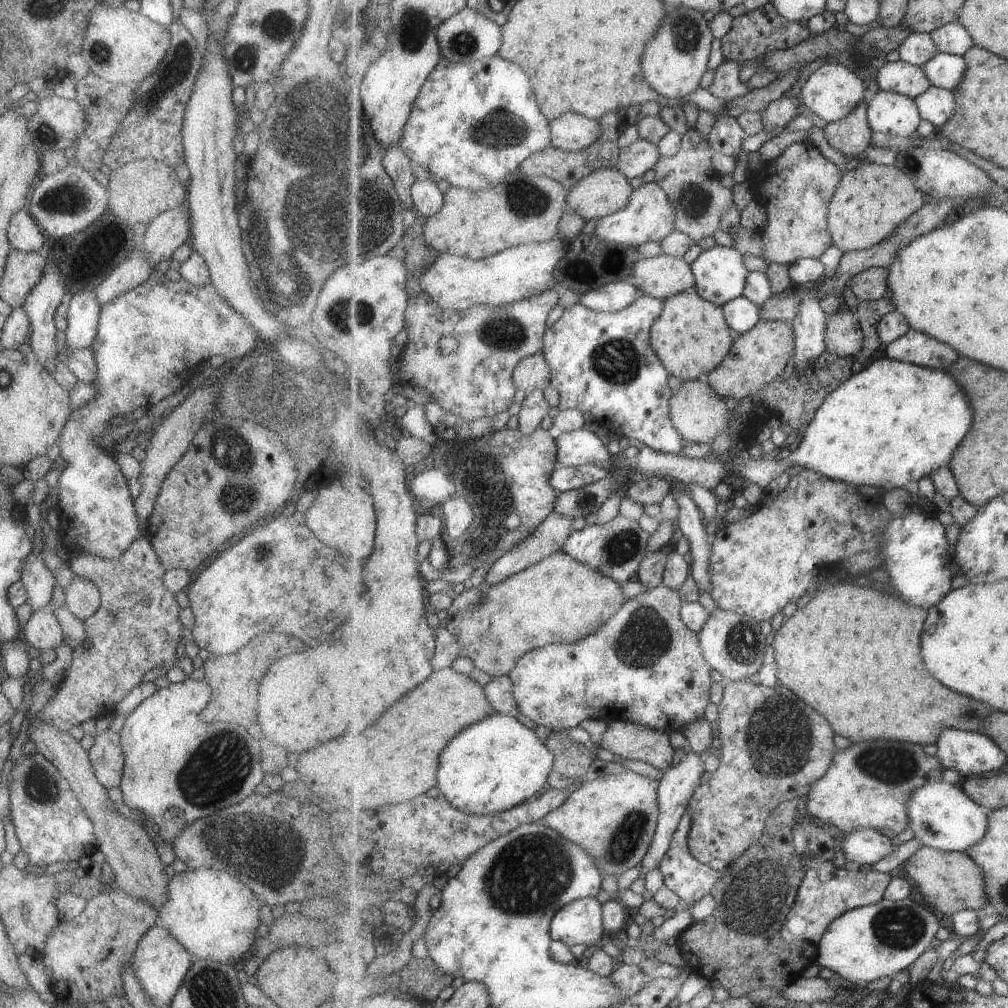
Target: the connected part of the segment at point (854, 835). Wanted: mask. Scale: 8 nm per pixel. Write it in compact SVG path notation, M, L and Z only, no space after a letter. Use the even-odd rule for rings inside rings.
M875 829L853 830L845 833L842 850L849 861L874 864L900 848L903 837L890 838Z

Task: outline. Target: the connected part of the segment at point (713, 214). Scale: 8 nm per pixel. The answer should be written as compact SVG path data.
M695 128L689 129L681 141L681 150L672 157L661 157L652 168L655 180L663 186L676 207L676 230L688 234L694 241L712 236L719 229L721 216L731 208L733 192L721 185L721 174L713 168L711 158L715 151L708 138L702 138Z

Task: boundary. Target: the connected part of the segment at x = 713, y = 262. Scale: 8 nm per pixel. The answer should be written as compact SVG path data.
M714 245L702 253L691 263L694 274L696 275L696 293L700 294L705 300L709 300L719 306L724 306L727 302L744 296L744 290L748 281L750 271L747 270L743 255L737 249Z

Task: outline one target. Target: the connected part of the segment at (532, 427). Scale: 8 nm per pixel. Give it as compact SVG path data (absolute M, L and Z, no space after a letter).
M535 389L528 392L521 403L519 412L519 429L523 434L531 436L537 432L541 422L549 416L549 400L545 398L545 392Z

